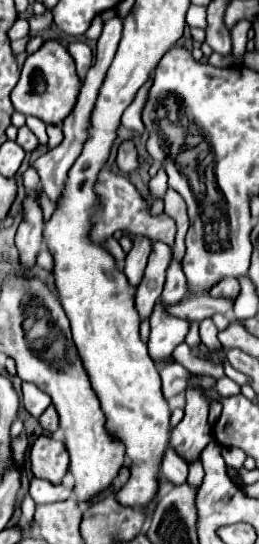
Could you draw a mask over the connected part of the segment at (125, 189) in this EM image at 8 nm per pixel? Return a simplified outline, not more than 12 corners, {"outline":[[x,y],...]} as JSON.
{"outline":[[99,173],[91,239],[117,229],[173,247],[175,221],[151,217],[127,177]]}

